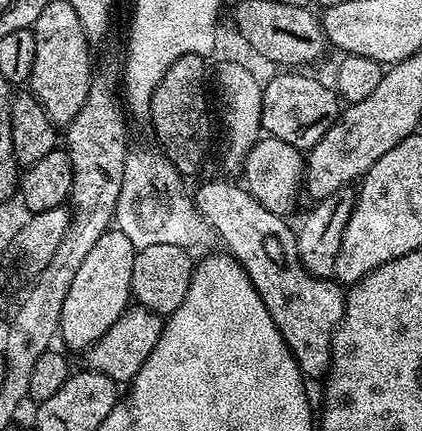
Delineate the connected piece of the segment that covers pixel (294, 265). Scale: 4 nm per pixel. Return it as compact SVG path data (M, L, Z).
M209 180L198 192L195 192L195 203L201 217L209 223L216 239L225 243L224 251L243 266L251 278L251 286L263 298L271 322L281 331L287 342L289 352L301 368L301 375L306 378L324 377L329 370L329 347L333 341L333 332L345 313L345 293L336 279L313 276L297 261L297 233L284 216L276 216L258 202L240 183L232 184L229 180Z

